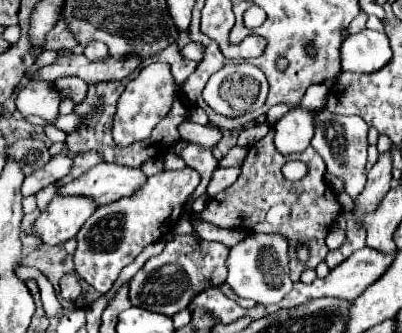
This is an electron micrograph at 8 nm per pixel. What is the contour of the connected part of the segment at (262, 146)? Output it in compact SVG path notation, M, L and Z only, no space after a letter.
M269 132L263 140L255 142L249 148L249 156L245 158L241 166L243 172L235 180L235 184L231 184L227 190L216 195L217 202L225 204L227 210L235 218L239 218L241 224L237 228L243 228L248 232L283 232L293 248L297 248L297 244L309 246L307 262L299 262L297 254L291 258L291 280L293 282L299 282L305 268L315 268L319 262L325 260L329 252L329 248L325 246L325 238L335 218L341 212L341 204L337 202L333 190L325 184L323 158L312 146L308 146L297 155L296 159L309 166L309 174L301 182L289 182L283 178L281 166L287 160L291 160L291 156L277 152L273 144L273 132Z

